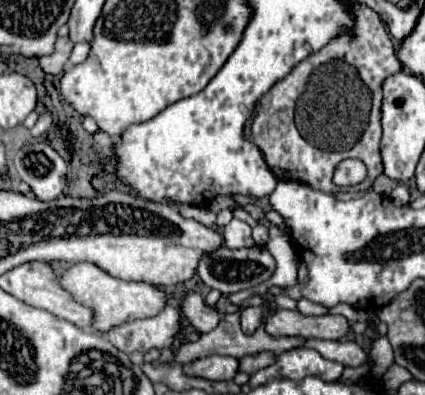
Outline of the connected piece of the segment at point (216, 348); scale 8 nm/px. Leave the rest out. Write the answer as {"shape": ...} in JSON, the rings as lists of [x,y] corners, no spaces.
{"shape":[[[232,312],[232,314],[224,314],[220,324],[208,332],[208,334],[200,334],[200,340],[198,342],[190,342],[190,344],[184,344],[180,346],[178,350],[178,356],[174,360],[182,362],[182,364],[188,364],[192,360],[198,360],[202,356],[208,356],[208,354],[224,354],[224,356],[234,356],[234,358],[244,358],[244,356],[250,356],[250,354],[256,354],[256,352],[262,352],[262,350],[272,350],[276,354],[282,354],[282,352],[288,352],[292,348],[298,348],[304,340],[302,338],[272,338],[270,334],[264,332],[264,328],[260,326],[256,330],[256,334],[252,336],[246,336],[242,330],[240,330],[240,312]]]}

